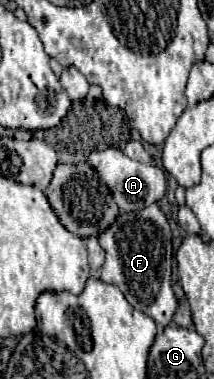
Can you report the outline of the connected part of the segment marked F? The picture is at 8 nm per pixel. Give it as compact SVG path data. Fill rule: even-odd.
M153 204L137 212L121 212L115 222L99 234L99 244L107 254L99 278L115 284L135 310L141 310L157 324L167 326L177 310L177 298L171 290L171 228L159 206Z

